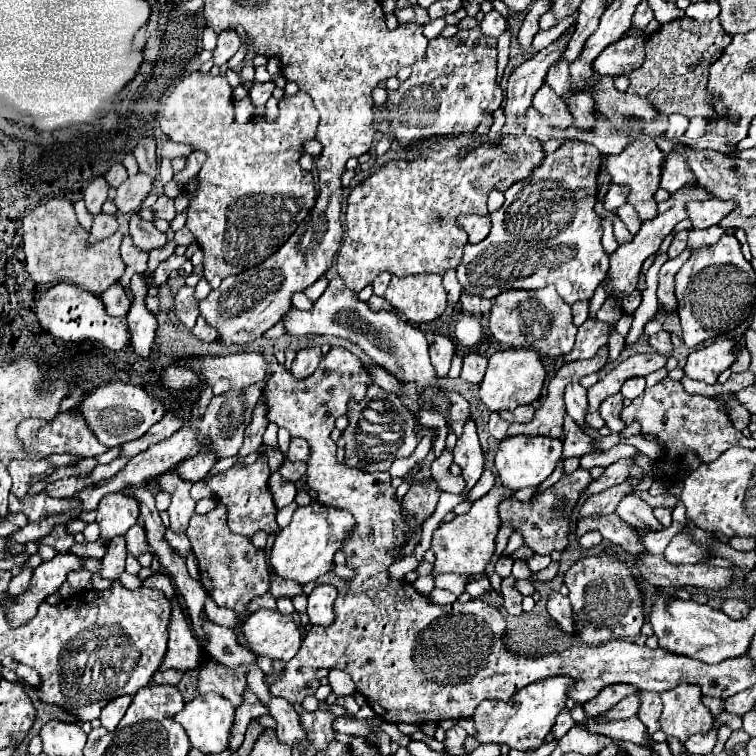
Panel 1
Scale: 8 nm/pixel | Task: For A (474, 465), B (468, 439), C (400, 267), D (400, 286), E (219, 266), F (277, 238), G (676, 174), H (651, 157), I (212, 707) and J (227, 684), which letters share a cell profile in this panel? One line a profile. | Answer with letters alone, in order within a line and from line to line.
A B
C
D
E F
G
H
I
J

